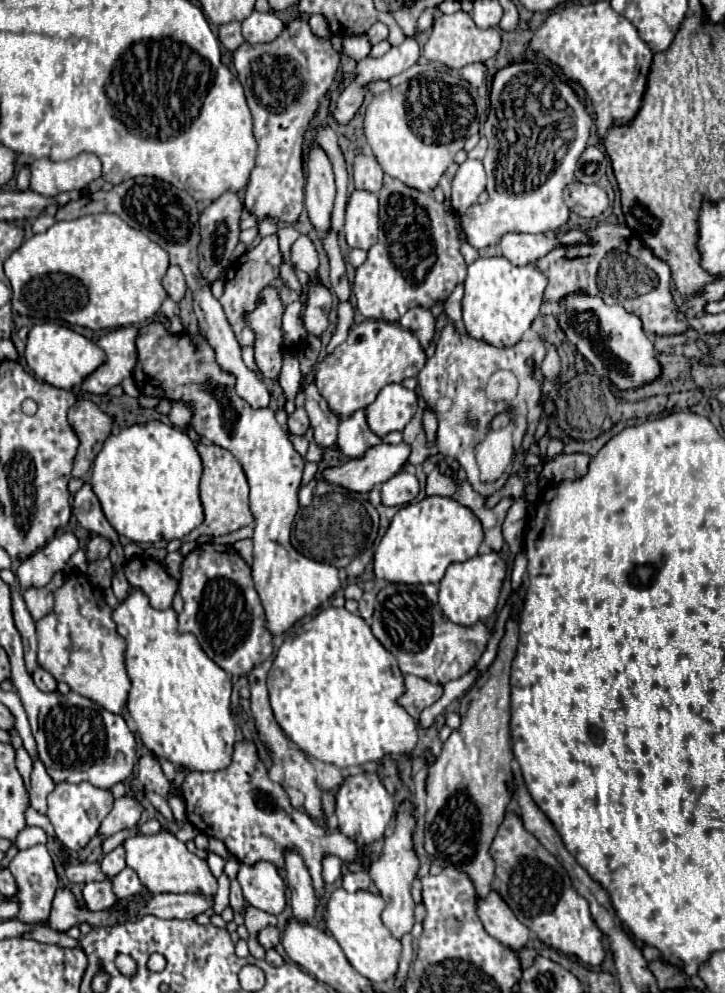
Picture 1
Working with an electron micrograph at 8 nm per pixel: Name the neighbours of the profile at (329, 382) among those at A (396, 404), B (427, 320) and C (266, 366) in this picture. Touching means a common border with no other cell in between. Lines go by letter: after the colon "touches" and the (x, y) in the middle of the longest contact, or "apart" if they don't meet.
A: touches (379, 391)
B: touches (413, 334)
C: apart

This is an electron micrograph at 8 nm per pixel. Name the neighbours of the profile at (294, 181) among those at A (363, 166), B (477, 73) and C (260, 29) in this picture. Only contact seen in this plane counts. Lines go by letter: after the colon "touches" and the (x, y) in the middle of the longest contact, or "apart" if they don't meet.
A: apart
B: apart
C: touches (265, 42)

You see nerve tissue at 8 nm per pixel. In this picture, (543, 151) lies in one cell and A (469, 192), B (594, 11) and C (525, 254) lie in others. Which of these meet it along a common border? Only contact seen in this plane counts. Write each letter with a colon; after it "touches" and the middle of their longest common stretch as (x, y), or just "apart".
A: touches (485, 174)
B: touches (591, 116)
C: touches (525, 232)

